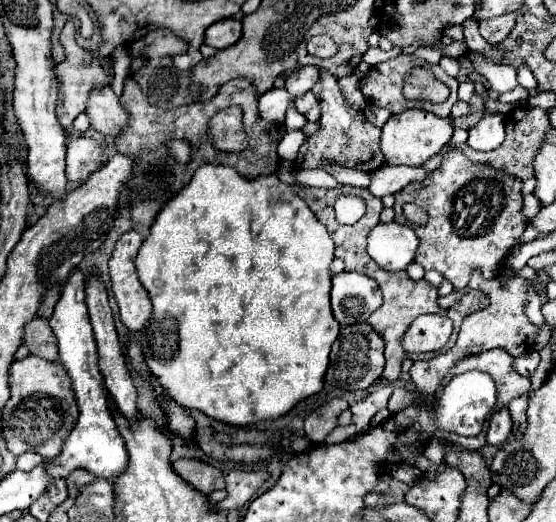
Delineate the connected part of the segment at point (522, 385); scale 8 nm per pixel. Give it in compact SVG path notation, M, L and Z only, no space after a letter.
M488 350L488 352L468 356L456 362L456 366L452 366L448 376L444 376L444 380L440 382L440 388L436 394L440 395L442 386L446 386L454 376L468 370L482 370L482 372L488 372L496 384L498 406L506 406L512 398L518 398L530 390L530 380L520 376L512 364L514 364L514 358L504 350Z

